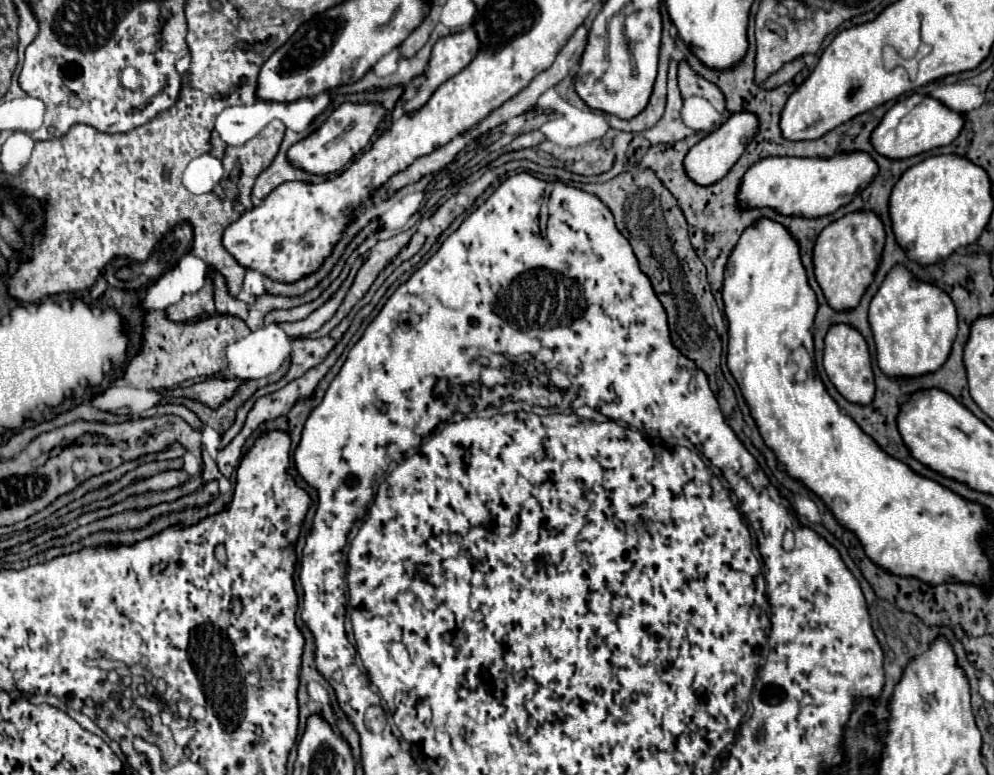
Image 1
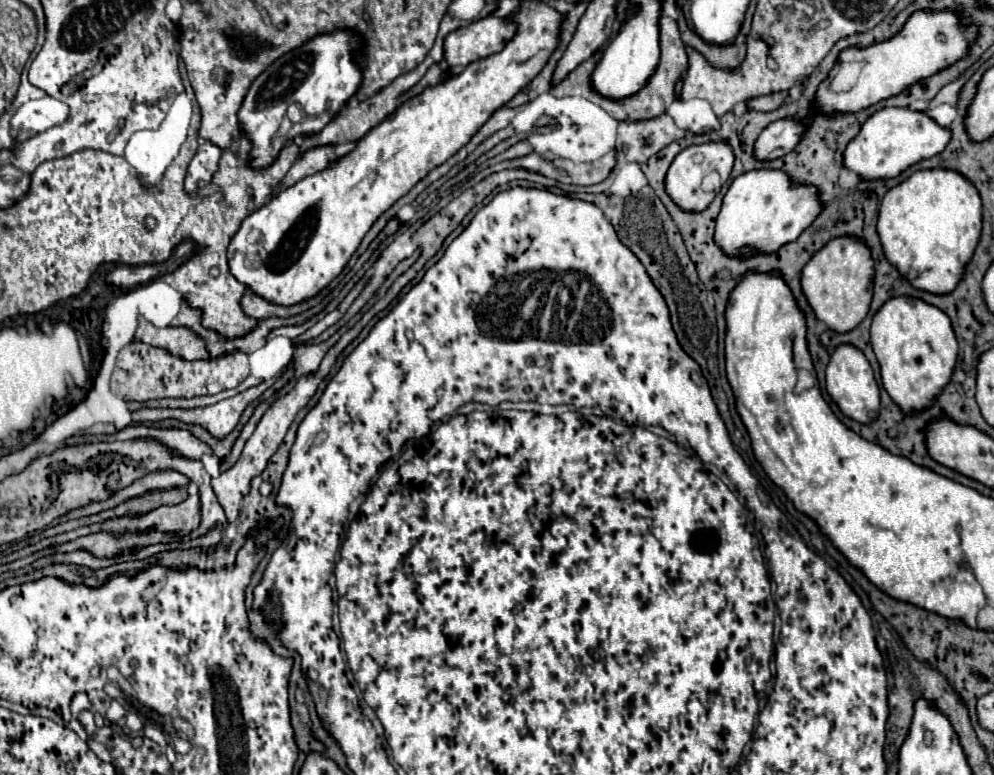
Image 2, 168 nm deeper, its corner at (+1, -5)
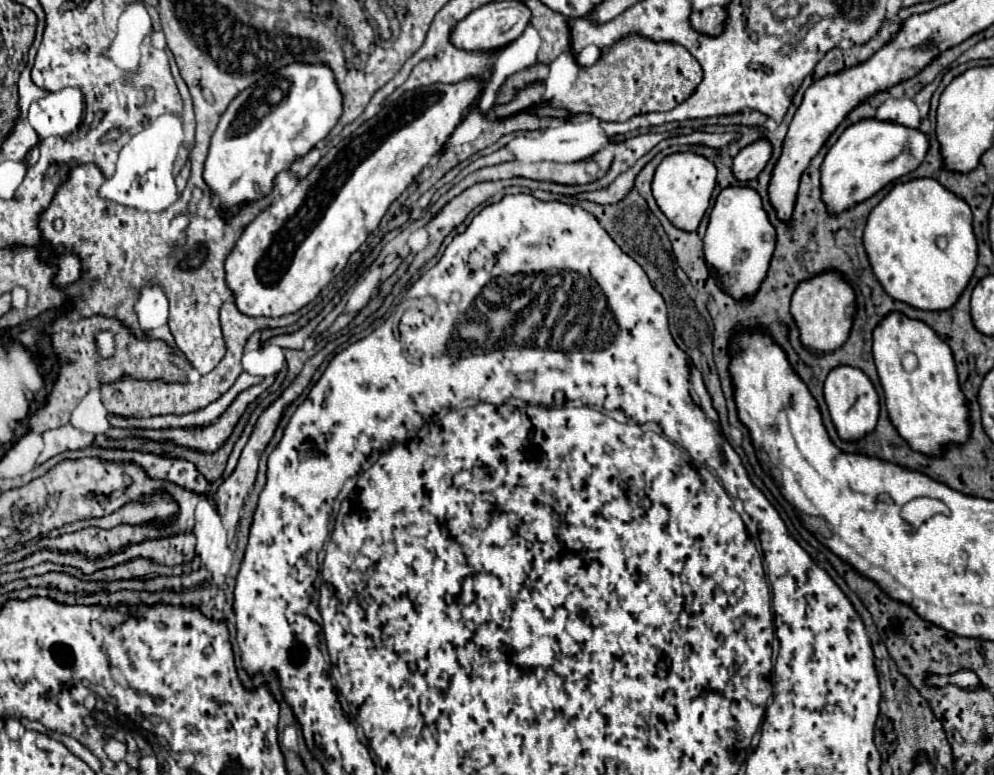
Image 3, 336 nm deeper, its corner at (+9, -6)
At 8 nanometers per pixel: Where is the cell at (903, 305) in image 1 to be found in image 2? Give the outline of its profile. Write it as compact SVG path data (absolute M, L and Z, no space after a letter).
M890 298L872 320L870 342L880 364L882 384L904 412L928 408L934 396L950 382L958 344L948 314L944 314L938 306L928 306L928 302L920 298Z

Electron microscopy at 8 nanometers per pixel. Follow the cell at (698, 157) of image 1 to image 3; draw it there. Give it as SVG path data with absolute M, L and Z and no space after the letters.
M674 153L662 159L654 173L652 195L660 211L668 217L674 227L682 231L696 231L706 209L710 207L710 197L716 185L716 167L706 157L694 153Z

